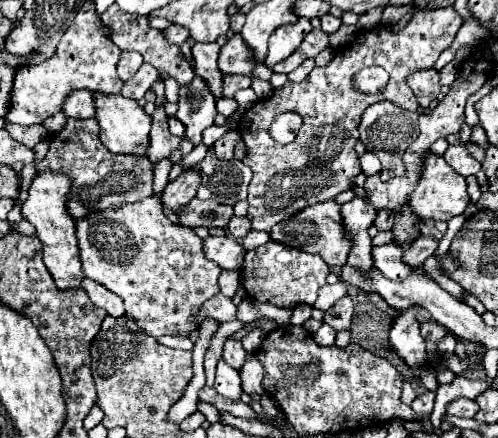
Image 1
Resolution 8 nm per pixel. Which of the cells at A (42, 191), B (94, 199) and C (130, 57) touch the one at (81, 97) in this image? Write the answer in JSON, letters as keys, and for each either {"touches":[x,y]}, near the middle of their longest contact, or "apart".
{"A":"apart","B":{"touches":[80,118]},"C":"apart"}

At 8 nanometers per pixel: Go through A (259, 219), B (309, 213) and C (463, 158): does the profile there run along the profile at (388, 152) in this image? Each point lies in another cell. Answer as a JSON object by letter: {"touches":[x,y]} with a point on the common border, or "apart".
{"A":{"touches":[380,102]},"B":"apart","C":"apart"}

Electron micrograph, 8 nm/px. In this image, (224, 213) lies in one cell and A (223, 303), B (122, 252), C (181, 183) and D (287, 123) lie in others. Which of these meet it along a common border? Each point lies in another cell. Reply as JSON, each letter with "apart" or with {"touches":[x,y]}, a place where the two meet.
{"A":"apart","B":{"touches":[186,226]},"C":{"touches":[186,204]},"D":"apart"}

